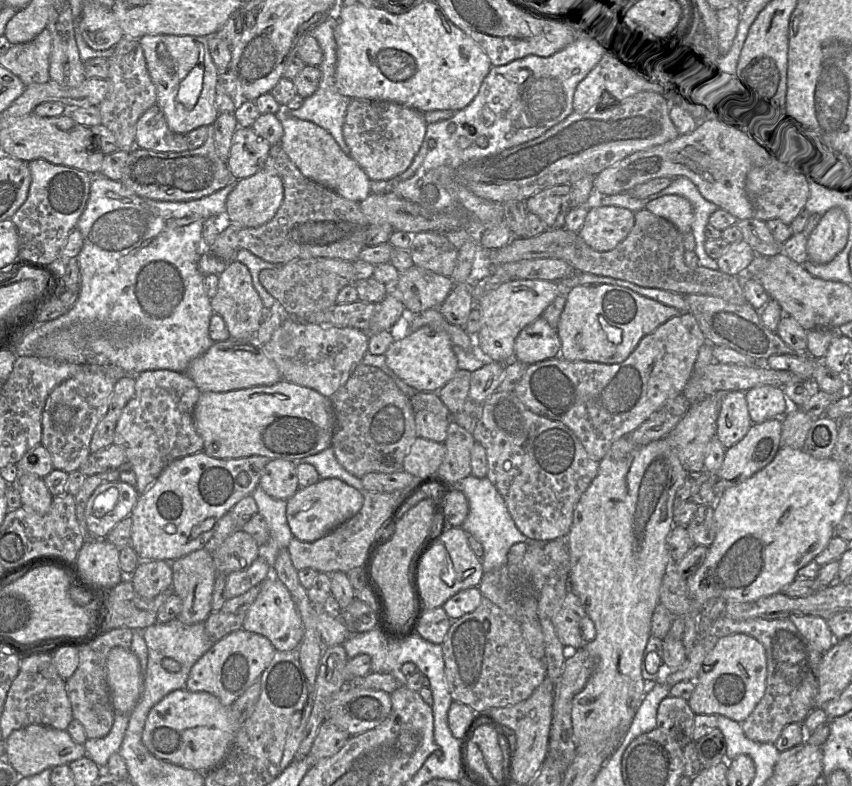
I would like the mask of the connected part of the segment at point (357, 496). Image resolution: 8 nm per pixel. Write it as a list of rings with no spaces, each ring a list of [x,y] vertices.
[[[328,478],[300,488],[287,500],[286,518],[293,537],[302,542],[314,542],[326,536],[356,515],[363,506],[363,495],[345,482]]]

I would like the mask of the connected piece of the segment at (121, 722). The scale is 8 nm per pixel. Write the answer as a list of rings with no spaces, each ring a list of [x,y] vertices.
[[[116,714],[113,726],[106,736],[85,741],[86,756],[105,769],[109,757],[119,751],[128,723],[129,715]]]

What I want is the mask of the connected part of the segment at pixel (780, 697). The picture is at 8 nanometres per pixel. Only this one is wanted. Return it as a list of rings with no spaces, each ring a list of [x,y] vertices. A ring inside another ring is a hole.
[[[724,615],[719,617],[709,630],[709,635],[718,639],[732,634],[752,636],[766,651],[766,690],[752,713],[741,723],[741,727],[748,739],[758,743],[774,744],[787,725],[802,724],[815,708],[818,665],[822,654],[811,647],[789,618],[733,620]]]

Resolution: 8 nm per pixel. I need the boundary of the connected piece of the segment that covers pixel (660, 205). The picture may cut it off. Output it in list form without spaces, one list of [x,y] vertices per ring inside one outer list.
[[[671,194],[648,201],[645,207],[651,213],[671,222],[681,234],[692,231],[693,207],[688,199]]]

